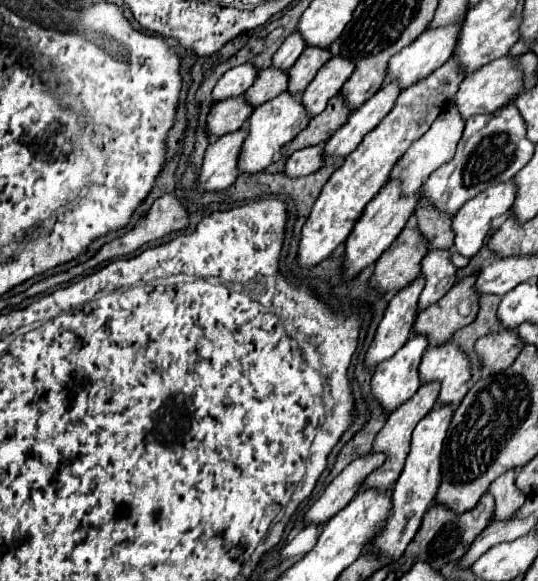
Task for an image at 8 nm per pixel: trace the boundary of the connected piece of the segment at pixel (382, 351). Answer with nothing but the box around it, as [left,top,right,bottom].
[366,276,424,368]

